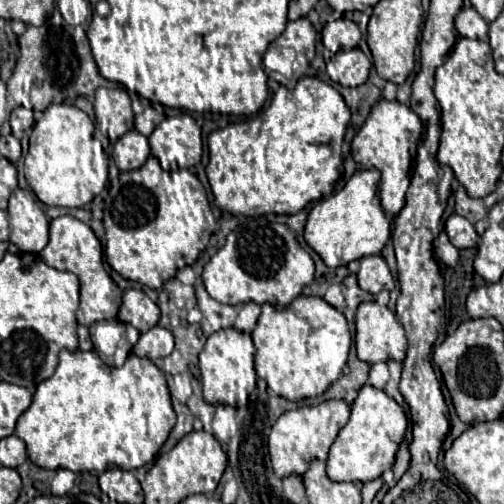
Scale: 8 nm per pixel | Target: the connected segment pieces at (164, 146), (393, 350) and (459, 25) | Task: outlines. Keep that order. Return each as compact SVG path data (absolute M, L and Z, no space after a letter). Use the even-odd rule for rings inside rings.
M186 113L164 119L148 141L152 155L165 171L188 169L202 159L202 131L198 147L198 125Z
M376 301L360 303L356 313L356 349L358 359L370 365L406 357L404 329L388 307L380 307Z
M462 9L456 15L456 29L460 33L460 37L466 39L478 39L478 41L488 41L488 23L472 9Z

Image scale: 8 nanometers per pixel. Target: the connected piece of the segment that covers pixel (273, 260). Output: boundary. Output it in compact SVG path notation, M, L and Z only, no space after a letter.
M258 217L244 219L228 237L224 247L204 265L202 281L208 295L220 303L270 303L290 305L314 279L314 261L300 247L296 235L282 223L268 223Z

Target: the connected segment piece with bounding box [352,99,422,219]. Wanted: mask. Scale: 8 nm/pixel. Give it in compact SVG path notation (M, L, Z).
M382 99L372 109L366 123L362 125L362 129L358 131L358 135L352 141L354 161L360 163L362 167L374 167L382 173L380 201L382 201L382 209L388 219L394 219L400 213L400 209L404 207L404 195L410 185L410 167L414 163L420 139L422 139L420 117L398 101Z

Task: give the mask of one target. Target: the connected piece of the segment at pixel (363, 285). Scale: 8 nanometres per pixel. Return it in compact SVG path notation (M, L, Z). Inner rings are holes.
M380 255L372 257L362 257L360 259L360 269L358 269L358 285L360 289L376 295L382 289L392 291L394 289L394 279L390 275L390 269L386 261Z

